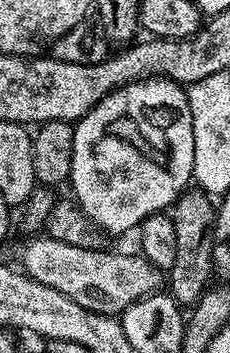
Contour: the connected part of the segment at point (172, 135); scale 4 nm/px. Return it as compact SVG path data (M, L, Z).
M149 77L143 81L134 81L130 85L120 87L109 93L96 105L94 109L83 115L74 125L74 142L72 143L72 171L68 182L69 188L74 188L72 194L77 208L87 213L90 220L102 230L103 234L126 233L129 229L137 230L142 222L150 218L154 213L169 210L174 202L187 192L194 176L194 132L192 131L192 111L190 110L190 98L187 90L166 77Z

